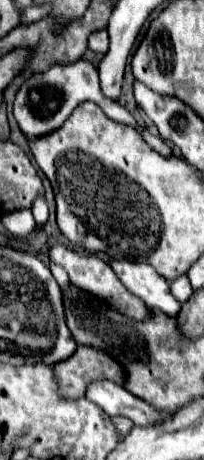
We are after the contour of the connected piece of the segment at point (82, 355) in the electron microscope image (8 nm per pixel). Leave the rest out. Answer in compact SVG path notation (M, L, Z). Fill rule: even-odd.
M78 346L70 358L56 364L56 378L60 378L60 394L80 398L84 396L84 386L96 382L96 378L108 378L122 384L124 370L114 358L108 358L108 354Z

